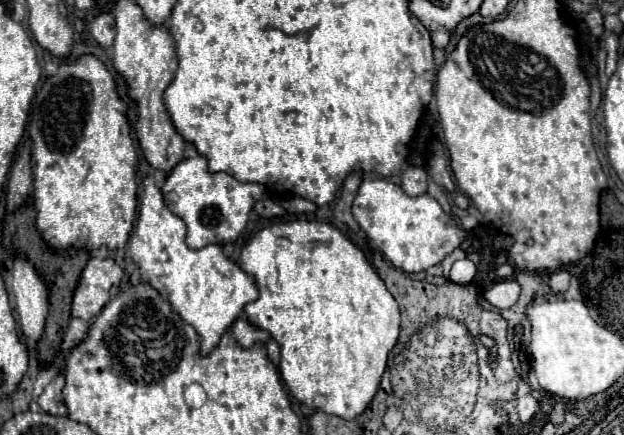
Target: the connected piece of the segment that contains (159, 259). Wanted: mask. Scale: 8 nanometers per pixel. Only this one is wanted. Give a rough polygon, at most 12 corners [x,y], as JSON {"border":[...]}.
{"border":[[144,181],[128,253],[202,353],[258,297],[222,245],[188,249]]}

